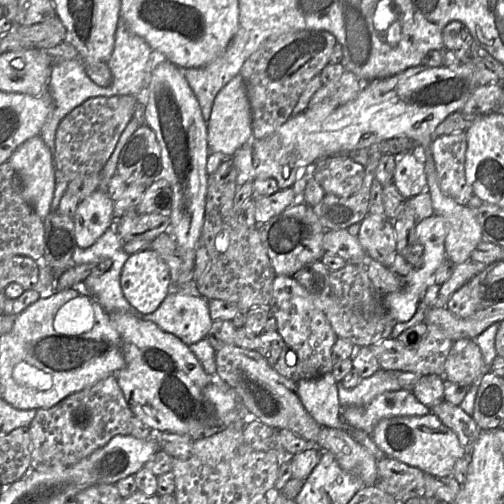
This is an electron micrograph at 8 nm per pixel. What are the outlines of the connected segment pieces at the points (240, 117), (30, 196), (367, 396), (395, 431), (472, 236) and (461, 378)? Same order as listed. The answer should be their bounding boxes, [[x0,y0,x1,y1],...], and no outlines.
[[207,74,254,157],[7,135,55,219],[337,369,404,416],[371,413,469,477],[411,146,482,265],[444,339,487,386]]

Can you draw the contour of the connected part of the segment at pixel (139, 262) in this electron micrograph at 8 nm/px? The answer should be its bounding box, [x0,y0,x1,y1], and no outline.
[120,249,171,314]

